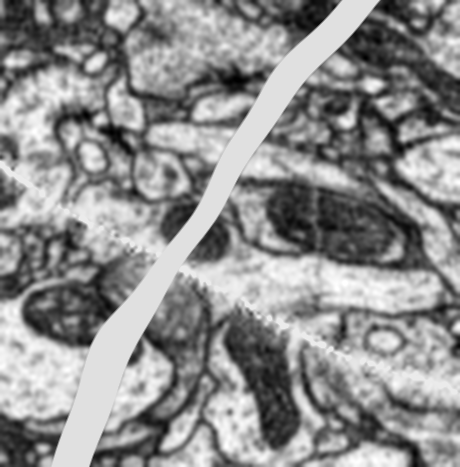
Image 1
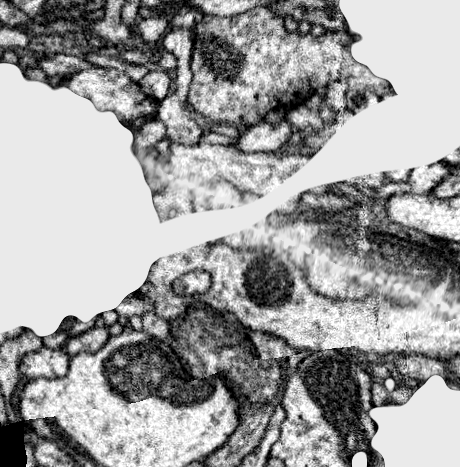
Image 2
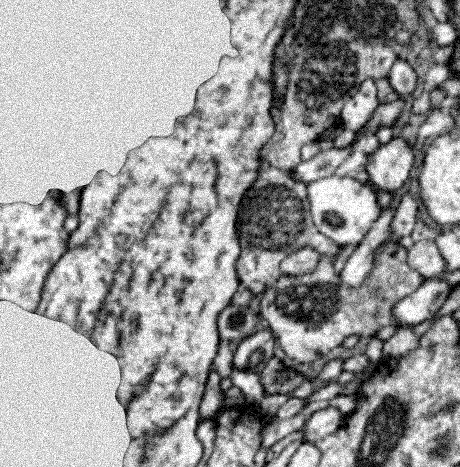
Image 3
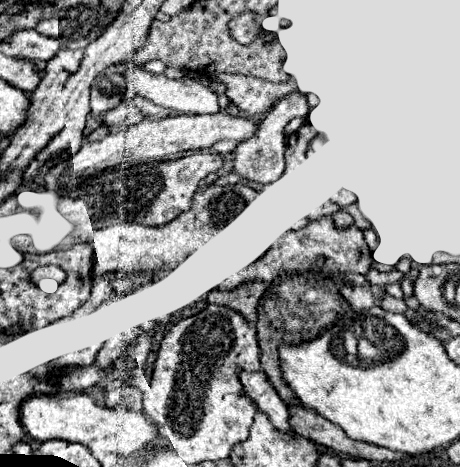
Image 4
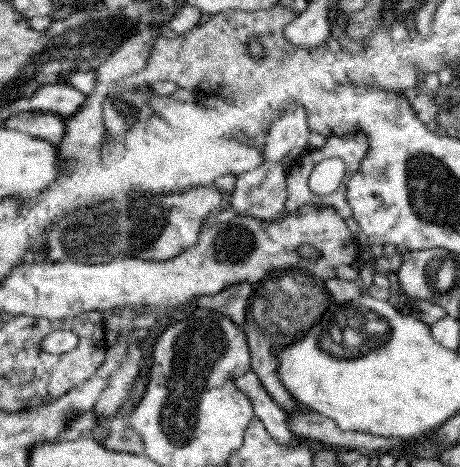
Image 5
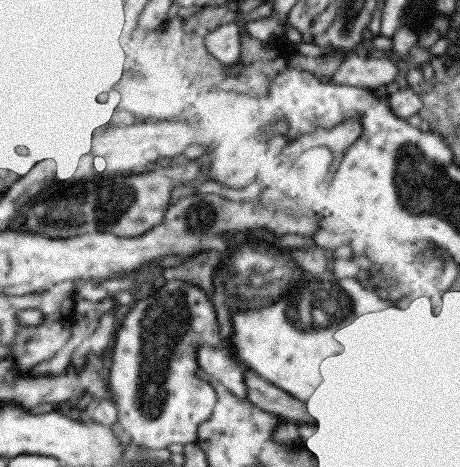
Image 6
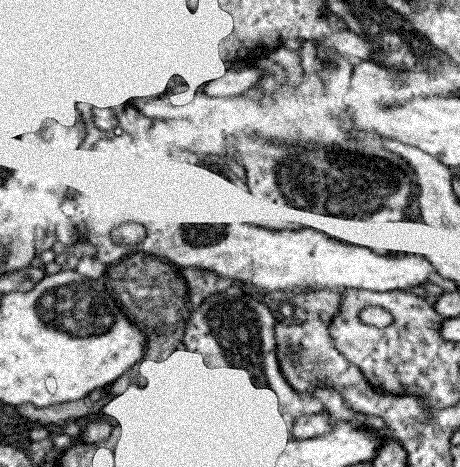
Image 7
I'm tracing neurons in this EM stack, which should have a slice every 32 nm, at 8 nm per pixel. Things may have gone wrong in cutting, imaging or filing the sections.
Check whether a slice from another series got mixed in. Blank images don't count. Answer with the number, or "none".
3

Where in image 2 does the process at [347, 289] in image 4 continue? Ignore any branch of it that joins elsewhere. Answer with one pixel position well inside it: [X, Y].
[152, 326]

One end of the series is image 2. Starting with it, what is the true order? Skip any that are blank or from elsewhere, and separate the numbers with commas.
2, 7, 1, 5, 4, 6

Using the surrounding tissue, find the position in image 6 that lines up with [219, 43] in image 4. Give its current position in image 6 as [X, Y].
[197, 60]

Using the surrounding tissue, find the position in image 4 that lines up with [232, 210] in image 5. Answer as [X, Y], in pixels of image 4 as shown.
[228, 176]

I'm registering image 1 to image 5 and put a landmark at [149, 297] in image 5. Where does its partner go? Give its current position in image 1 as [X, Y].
[291, 292]

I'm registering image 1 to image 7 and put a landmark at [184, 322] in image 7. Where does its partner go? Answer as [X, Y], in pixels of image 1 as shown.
[206, 348]

